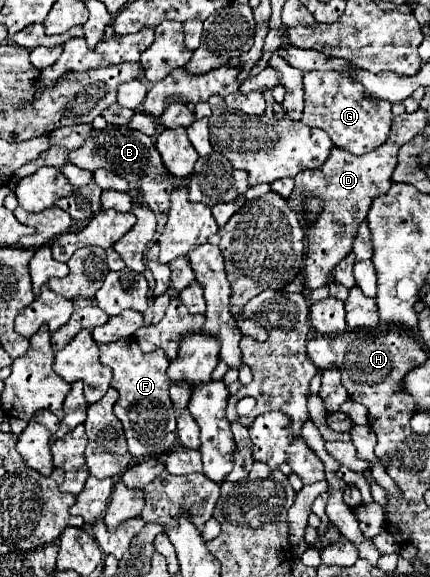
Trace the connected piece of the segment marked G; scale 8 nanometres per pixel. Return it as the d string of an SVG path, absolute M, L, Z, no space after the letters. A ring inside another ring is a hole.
M308 71L304 73L304 93L302 123L324 129L336 147L354 155L364 155L388 139L392 105L388 101L366 99L362 87L358 87L354 79L346 79L346 75L338 71Z

